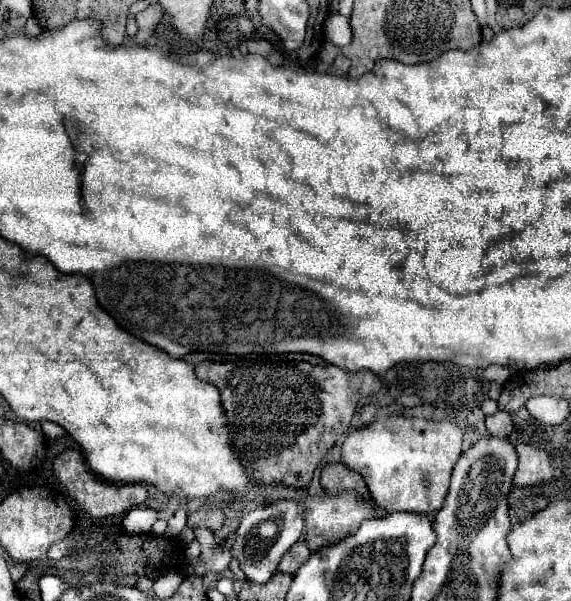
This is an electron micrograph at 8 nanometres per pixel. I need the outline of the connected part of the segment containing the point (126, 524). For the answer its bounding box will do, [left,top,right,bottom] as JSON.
[122,508,156,536]

